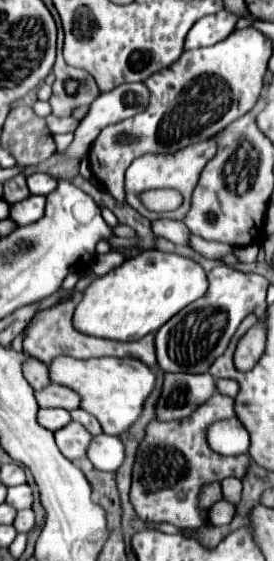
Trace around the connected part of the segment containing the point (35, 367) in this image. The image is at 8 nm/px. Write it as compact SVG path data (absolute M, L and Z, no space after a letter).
M29 359L29 361L25 363L25 371L23 371L23 373L25 373L29 385L31 385L35 391L41 391L43 387L47 387L47 385L51 383L51 379L49 379L49 367L43 365L43 363L37 361L37 359Z

